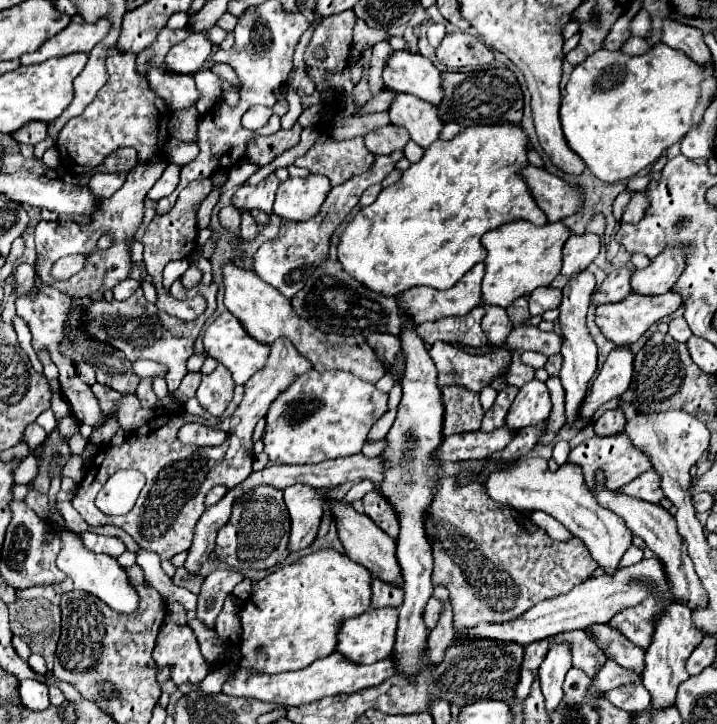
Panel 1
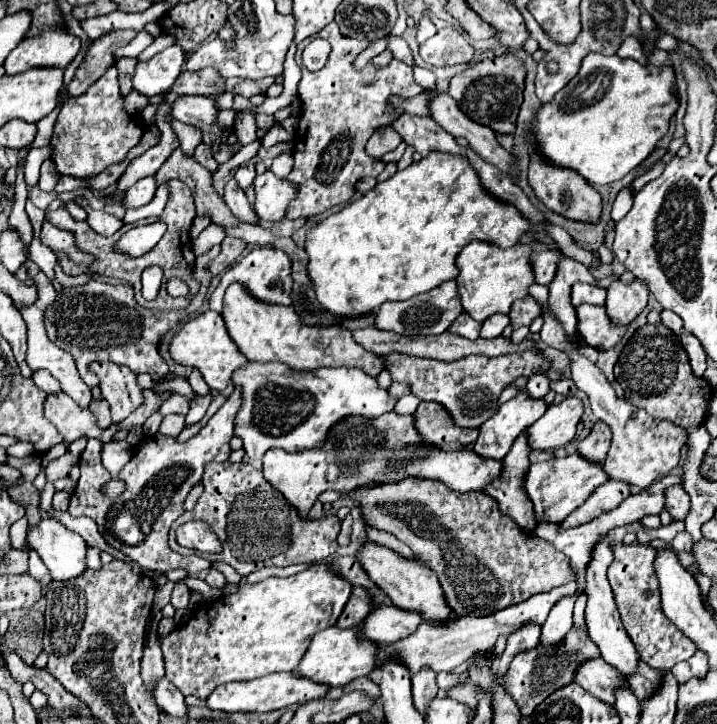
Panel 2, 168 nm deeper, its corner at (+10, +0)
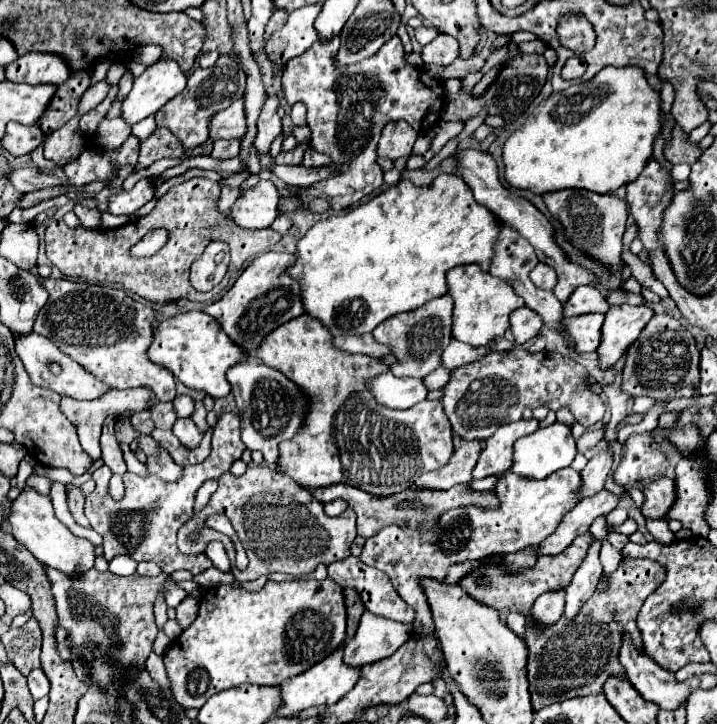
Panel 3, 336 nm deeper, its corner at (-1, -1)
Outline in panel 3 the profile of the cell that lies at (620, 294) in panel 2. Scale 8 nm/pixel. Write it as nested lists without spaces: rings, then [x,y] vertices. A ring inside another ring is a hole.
[[[616,305],[610,307],[602,325],[602,337],[598,345],[598,367],[602,371],[612,369],[626,349],[636,341],[644,325],[650,321],[654,311],[648,305]]]

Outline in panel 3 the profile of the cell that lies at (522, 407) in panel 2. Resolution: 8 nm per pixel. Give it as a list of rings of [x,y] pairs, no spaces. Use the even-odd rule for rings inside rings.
[[[520,419],[512,425],[502,425],[492,437],[488,437],[480,453],[480,459],[472,471],[472,477],[484,479],[484,477],[492,477],[508,471],[512,465],[512,449],[516,439],[534,433],[536,429],[538,429],[536,419],[530,419],[530,421]]]

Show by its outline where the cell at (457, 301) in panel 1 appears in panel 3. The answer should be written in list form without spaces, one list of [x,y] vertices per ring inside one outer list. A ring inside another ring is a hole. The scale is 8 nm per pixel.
[[[448,295],[414,309],[412,313],[402,313],[400,317],[390,317],[384,325],[378,325],[372,335],[378,343],[388,345],[396,361],[390,365],[390,371],[396,377],[426,377],[442,365],[442,351],[452,339],[452,299]]]

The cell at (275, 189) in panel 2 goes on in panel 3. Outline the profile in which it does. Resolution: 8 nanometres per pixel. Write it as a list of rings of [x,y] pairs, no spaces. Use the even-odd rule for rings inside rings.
[[[260,181],[254,187],[240,191],[240,197],[230,207],[228,219],[232,219],[242,229],[264,229],[270,227],[278,217],[278,203],[280,195],[274,183]]]

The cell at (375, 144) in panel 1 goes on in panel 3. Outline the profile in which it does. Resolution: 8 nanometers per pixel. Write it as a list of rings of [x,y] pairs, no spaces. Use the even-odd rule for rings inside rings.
[[[392,121],[382,131],[378,143],[378,155],[388,157],[392,161],[396,161],[398,157],[406,157],[410,155],[416,137],[418,133],[406,121]]]

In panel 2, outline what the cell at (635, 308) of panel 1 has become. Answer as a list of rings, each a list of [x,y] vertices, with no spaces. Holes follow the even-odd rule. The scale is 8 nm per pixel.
[[[581,304],[577,308],[577,318],[579,318],[579,338],[599,350],[615,348],[629,328],[609,320],[605,306]]]

